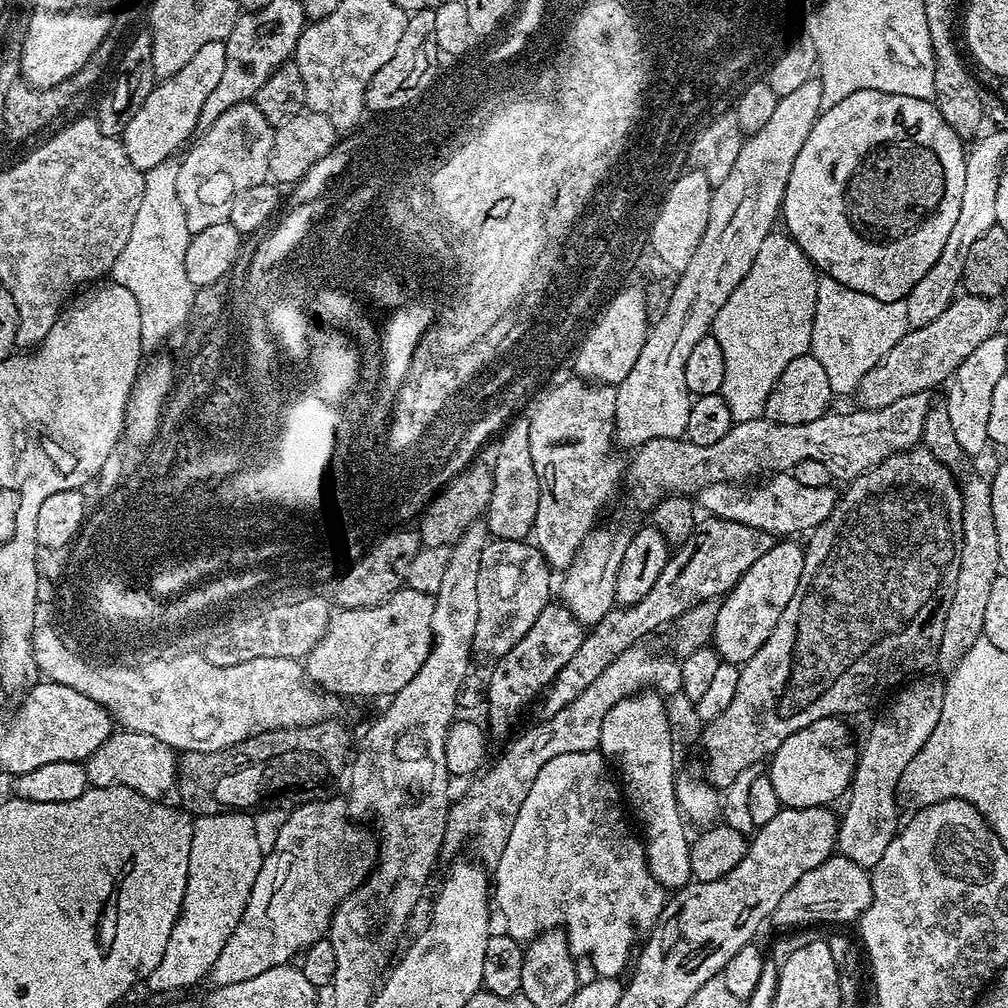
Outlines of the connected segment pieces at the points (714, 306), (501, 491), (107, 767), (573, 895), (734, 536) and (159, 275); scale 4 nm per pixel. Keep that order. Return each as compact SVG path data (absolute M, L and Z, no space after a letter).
M809 78L798 87L798 90L777 99L774 110L765 124L755 129L743 141L741 152L731 161L728 173L713 187L710 202L710 218L706 222L706 234L702 234L702 242L694 250L692 257L684 263L680 277L673 283L673 297L663 314L648 329L648 336L642 346L642 354L638 354L638 362L634 362L634 370L626 374L626 378L616 388L616 431L614 440L627 450L635 450L640 445L654 438L670 438L679 440L687 433L690 422L690 410L693 397L686 390L686 358L690 358L690 350L694 345L712 331L712 323L716 320L718 310L726 306L730 294L746 278L754 258L758 258L758 250L767 236L774 231L775 222L780 216L780 207L784 201L786 182L790 182L790 170L794 170L794 158L798 158L798 150L802 150L802 142L810 134L817 116L821 113L820 101L822 90L815 79Z
M513 419L503 429L500 445L493 460L496 461L490 464L492 493L486 513L489 533L497 540L524 540L531 537L534 518L538 514L540 479L530 458L527 419Z
M127 730L113 731L106 738L98 750L88 757L86 767L88 769L88 782L93 788L102 786L130 786L130 790L138 790L151 800L160 800L173 791L176 786L176 761L177 753L166 742L158 742L150 734L138 734Z
M599 750L558 754L558 758L550 758L550 762L546 762L546 766L542 766L542 770L538 770L538 778L534 778L534 786L530 786L530 794L526 794L526 802L522 802L522 810L518 810L518 818L514 818L514 830L510 830L510 838L506 838L506 850L502 850L502 858L498 858L498 862L494 865L494 904L495 907L496 904L500 907L500 916L504 919L505 926L508 927L505 928L507 935L513 936L515 940L527 942L536 936L541 936L543 932L562 930L568 938L568 948L572 951L573 956L577 958L588 956L593 970L596 971L593 973L600 978L619 977L621 975L619 972L624 967L626 967L625 969L629 967L630 957L637 947L636 935L639 932L647 933L655 928L656 921L660 919L666 903L666 889L656 881L654 874L650 874L641 837L637 833L635 836L631 826L628 825L629 813L626 811L626 804L622 799L622 788L619 783L616 785L612 781L611 771L613 772L613 769L610 767L609 761Z
M709 515L697 523L696 528L690 534L690 538L685 544L679 545L674 554L669 555L666 566L662 574L654 581L652 589L646 593L646 598L639 599L633 604L623 606L613 606L602 618L602 622L591 625L587 629L582 646L574 650L570 657L570 662L558 670L558 674L548 685L543 693L545 717L558 714L586 686L590 686L602 675L602 670L618 658L626 650L641 643L651 632L656 632L660 627L671 625L686 610L691 610L693 606L698 606L698 602L706 602L722 598L731 592L733 586L770 550L778 543L777 537L766 530L755 529L754 526L743 525L742 522L728 521L721 517Z
M175 159L162 162L144 173L144 193L138 206L138 214L134 217L134 227L130 230L130 238L122 254L118 254L118 262L114 262L110 273L111 279L118 286L126 286L130 294L134 294L138 302L138 314L142 318L144 341L148 348L153 348L163 339L164 333L172 331L177 325L186 324L193 315L192 303L198 296L190 278L186 278L186 246L190 233L186 226L186 210L182 210L182 202L178 202L178 170L179 163Z

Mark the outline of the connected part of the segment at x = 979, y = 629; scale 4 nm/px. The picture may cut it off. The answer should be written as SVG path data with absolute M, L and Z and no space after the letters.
M933 403L926 414L924 423L923 443L948 467L948 471L958 481L960 497L962 498L962 562L958 570L958 582L954 582L954 594L950 598L950 610L946 610L946 626L942 626L942 642L936 655L936 664L951 670L956 667L957 662L966 655L970 646L978 642L984 635L984 623L986 622L986 602L990 595L990 585L994 578L1001 575L1000 555L998 554L998 530L994 530L994 510L992 509L992 486L987 479L984 480L968 468L969 457L964 455L962 446L958 446L958 438L954 438L954 430L950 423L947 403Z

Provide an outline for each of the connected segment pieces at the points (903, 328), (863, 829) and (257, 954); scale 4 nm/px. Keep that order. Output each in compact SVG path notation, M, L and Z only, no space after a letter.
M823 275L817 279L809 351L826 370L835 395L855 393L866 371L880 364L909 329L905 299L882 302L861 291L851 290L829 276Z
M932 674L905 683L887 701L888 709L873 722L864 740L864 748L862 744L856 757L856 769L846 793L848 805L844 808L844 816L842 812L839 817L838 852L850 858L850 862L858 862L858 866L869 870L875 868L882 854L886 854L886 846L890 846L901 827L902 816L896 813L900 775L916 755L923 752L926 738L930 738L930 734L934 734L934 726L938 726L944 701L944 685L943 679L935 680Z
M336 799L309 800L285 815L282 830L278 830L278 842L274 842L272 851L264 857L241 921L212 966L213 985L255 978L262 970L287 964L298 952L325 939L334 910L372 875L378 863L377 837L349 816L343 799Z

